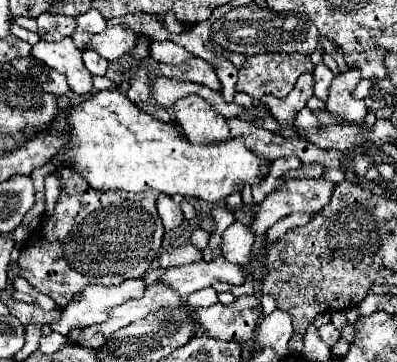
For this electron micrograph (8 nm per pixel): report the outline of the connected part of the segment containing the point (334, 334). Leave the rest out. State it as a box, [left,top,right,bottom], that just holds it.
[319,324,339,346]

